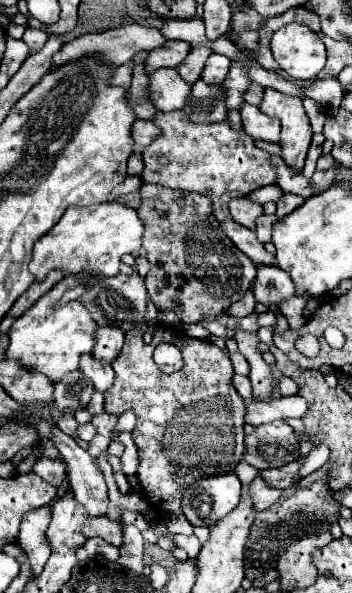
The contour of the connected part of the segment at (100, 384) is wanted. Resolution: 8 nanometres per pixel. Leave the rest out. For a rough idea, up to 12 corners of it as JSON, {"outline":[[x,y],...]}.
{"outline":[[83,356],[81,372],[93,380],[95,390],[107,392],[115,372],[93,356]]}

